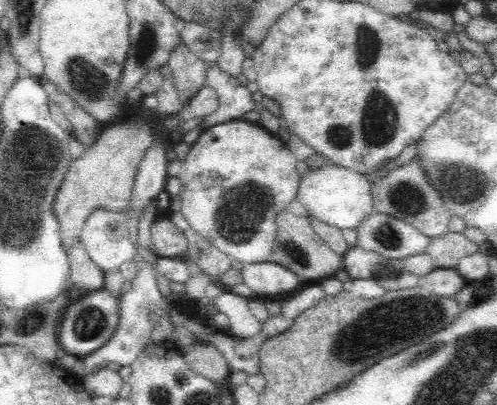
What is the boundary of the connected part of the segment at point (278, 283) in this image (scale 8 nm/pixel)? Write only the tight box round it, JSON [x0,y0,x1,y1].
[238,262,302,295]

